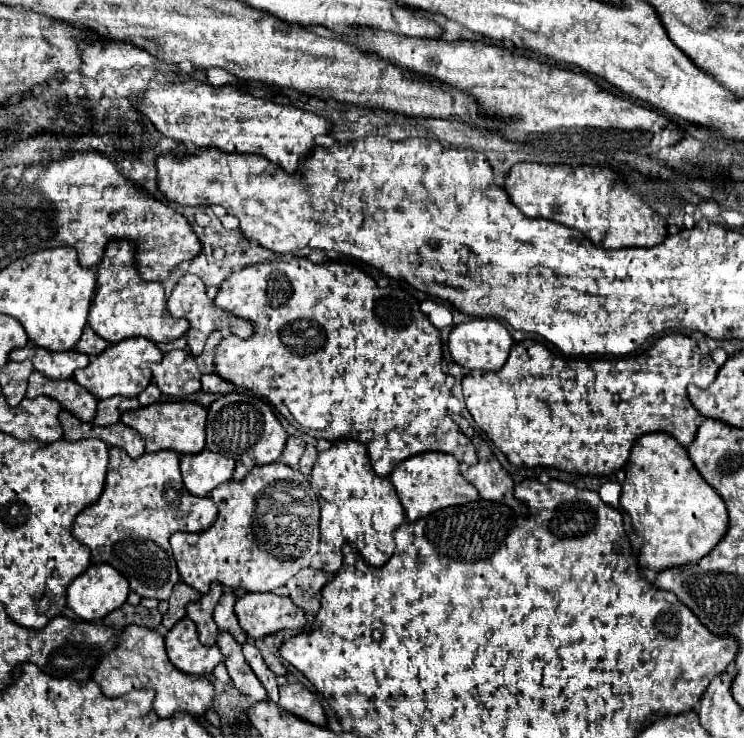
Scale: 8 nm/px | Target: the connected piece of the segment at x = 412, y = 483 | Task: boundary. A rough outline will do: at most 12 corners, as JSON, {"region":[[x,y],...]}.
{"region":[[446,453],[392,473],[408,521],[478,497]]}

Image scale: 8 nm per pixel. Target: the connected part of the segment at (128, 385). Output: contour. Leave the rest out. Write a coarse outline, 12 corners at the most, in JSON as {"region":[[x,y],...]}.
{"region":[[126,339],[92,357],[74,379],[96,399],[136,397],[164,355]]}

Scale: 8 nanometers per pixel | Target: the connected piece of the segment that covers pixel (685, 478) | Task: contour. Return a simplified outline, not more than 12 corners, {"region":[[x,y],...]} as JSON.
{"region":[[666,433],[642,435],[620,509],[638,563],[706,557],[728,531],[722,497]]}

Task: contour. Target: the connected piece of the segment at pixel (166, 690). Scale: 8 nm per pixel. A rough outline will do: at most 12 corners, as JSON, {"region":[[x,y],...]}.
{"region":[[130,625],[92,679],[120,697],[140,675],[154,711],[198,719],[216,695],[204,675],[178,671],[162,635]]}

